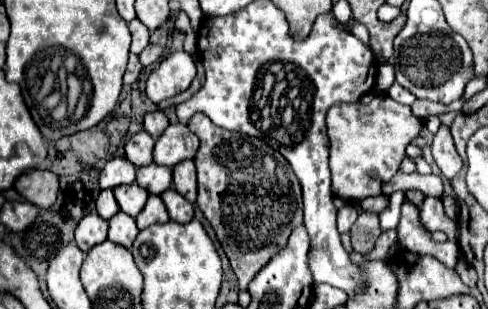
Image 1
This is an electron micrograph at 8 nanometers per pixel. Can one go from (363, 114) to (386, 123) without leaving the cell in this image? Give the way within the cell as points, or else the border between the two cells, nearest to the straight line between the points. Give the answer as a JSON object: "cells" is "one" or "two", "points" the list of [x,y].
{"cells":"one","points":[[374,119]]}

